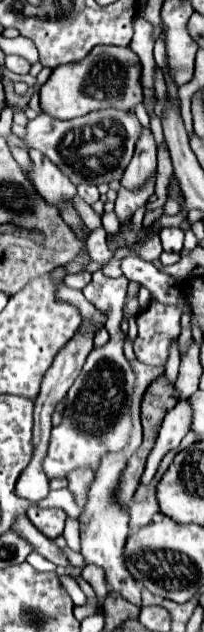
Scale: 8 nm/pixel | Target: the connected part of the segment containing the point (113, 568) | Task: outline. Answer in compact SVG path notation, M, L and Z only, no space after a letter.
M125 452L107 454L103 458L99 470L95 472L95 482L91 484L91 490L89 490L89 502L85 506L85 514L79 518L79 522L81 522L81 554L87 564L103 568L105 582L111 590L119 592L127 602L139 606L141 604L141 586L137 584L137 580L131 576L131 572L125 566L129 514L115 502L115 496L113 496L125 464L127 464Z

